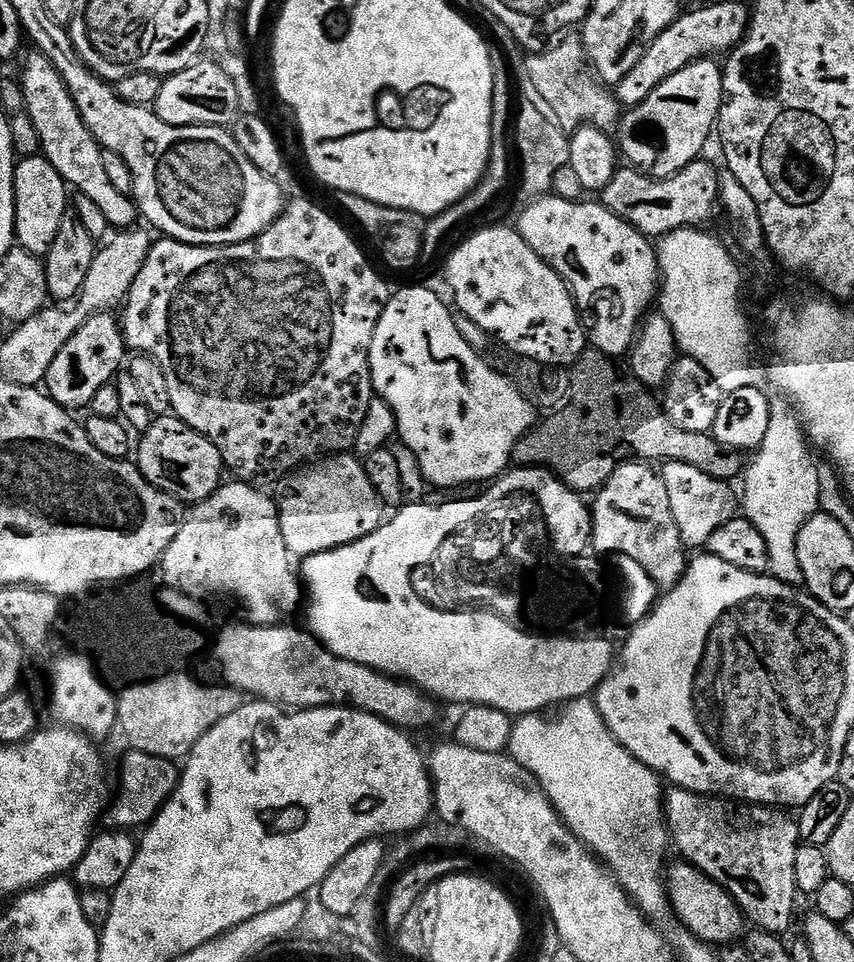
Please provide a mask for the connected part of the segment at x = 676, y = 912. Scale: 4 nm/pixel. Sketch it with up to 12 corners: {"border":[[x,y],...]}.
{"border":[[702,870],[664,882],[679,927],[709,946],[739,941],[746,917]]}

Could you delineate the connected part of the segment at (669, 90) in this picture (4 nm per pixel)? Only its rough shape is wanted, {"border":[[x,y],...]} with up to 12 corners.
{"border":[[696,60],[623,113],[618,148],[665,180],[701,155],[721,65]]}

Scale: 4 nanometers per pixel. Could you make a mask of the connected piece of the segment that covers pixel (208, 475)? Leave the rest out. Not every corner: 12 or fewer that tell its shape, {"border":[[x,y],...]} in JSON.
{"border":[[157,415],[134,463],[159,492],[195,506],[225,466],[207,440]]}

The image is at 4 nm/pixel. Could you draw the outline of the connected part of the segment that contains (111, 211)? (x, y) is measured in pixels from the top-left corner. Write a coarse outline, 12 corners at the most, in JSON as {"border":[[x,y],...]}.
{"border":[[33,51],[26,106],[42,154],[106,222],[138,220],[129,193],[102,167],[62,74]]}

